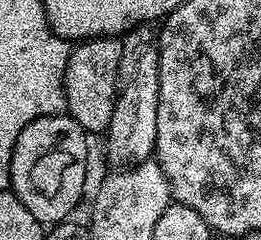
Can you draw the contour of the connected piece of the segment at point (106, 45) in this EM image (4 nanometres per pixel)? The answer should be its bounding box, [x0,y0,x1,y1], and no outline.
[64,36,122,134]

